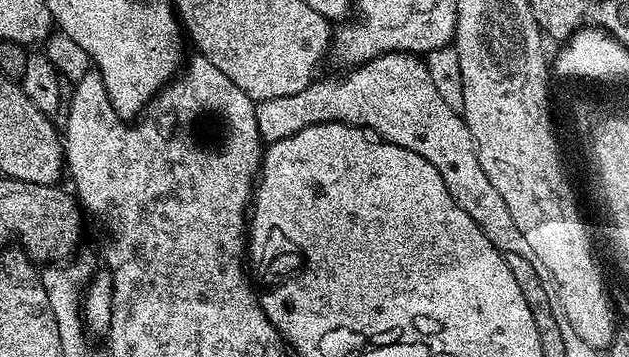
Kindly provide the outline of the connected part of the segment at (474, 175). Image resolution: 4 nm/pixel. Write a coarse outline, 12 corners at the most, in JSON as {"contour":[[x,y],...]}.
{"contour":[[376,57],[256,107],[262,140],[346,123],[432,165],[506,250],[466,124],[428,66]]}

